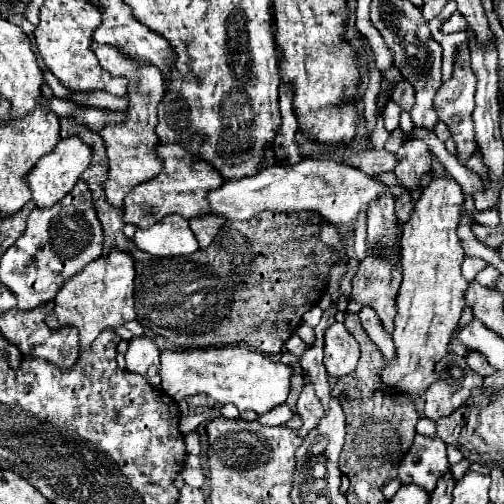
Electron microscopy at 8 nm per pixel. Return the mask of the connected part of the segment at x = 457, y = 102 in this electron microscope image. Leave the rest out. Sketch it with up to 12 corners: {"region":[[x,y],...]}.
{"region":[[467,43],[457,47],[435,109],[457,145],[459,163],[479,149],[471,111],[475,75]]}

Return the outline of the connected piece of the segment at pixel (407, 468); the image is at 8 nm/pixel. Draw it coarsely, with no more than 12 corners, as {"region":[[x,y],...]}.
{"region":[[415,435],[397,467],[403,485],[431,493],[449,471],[445,443]]}

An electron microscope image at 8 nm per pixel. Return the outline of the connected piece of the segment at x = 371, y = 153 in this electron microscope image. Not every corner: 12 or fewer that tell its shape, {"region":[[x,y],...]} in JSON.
{"region":[[363,149],[347,155],[347,163],[367,175],[391,171],[395,155]]}

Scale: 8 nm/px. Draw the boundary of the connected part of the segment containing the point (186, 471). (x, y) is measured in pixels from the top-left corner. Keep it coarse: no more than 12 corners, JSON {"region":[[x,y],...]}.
{"region":[[184,467],[187,485],[201,488],[206,479],[201,468]]}

